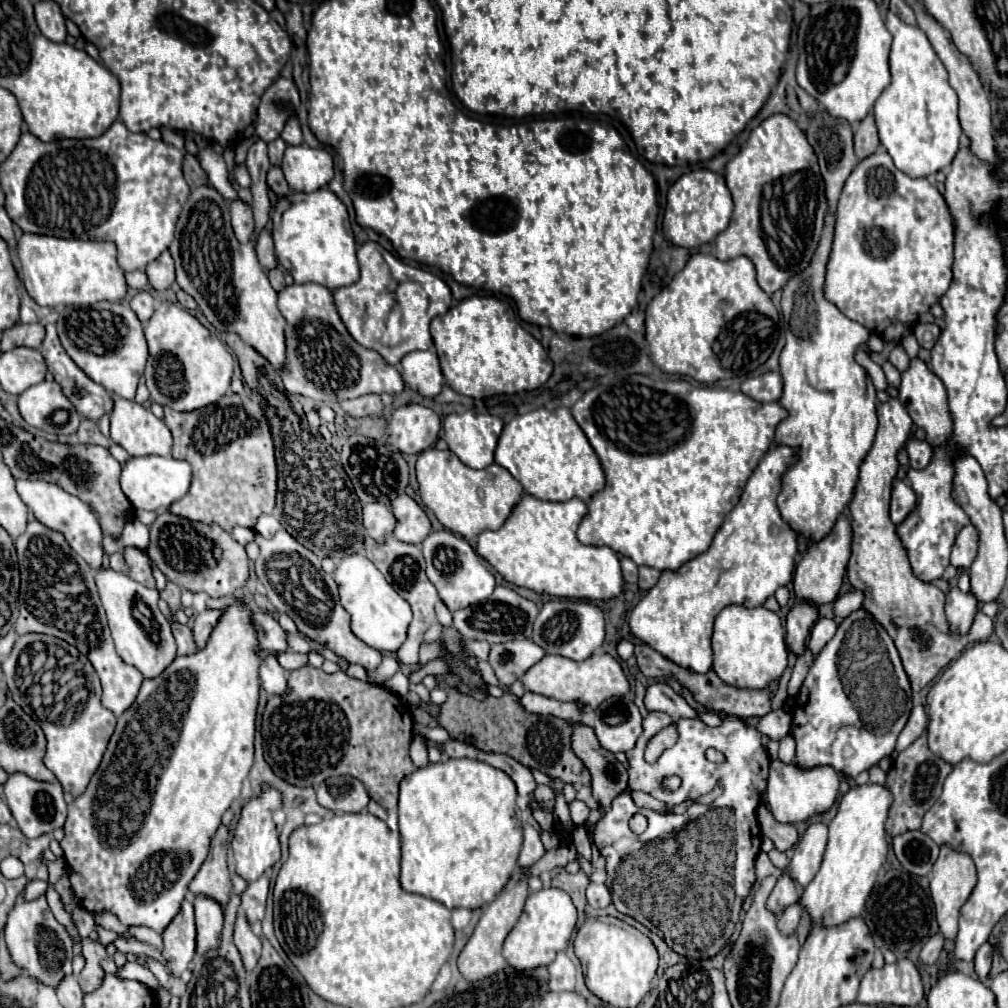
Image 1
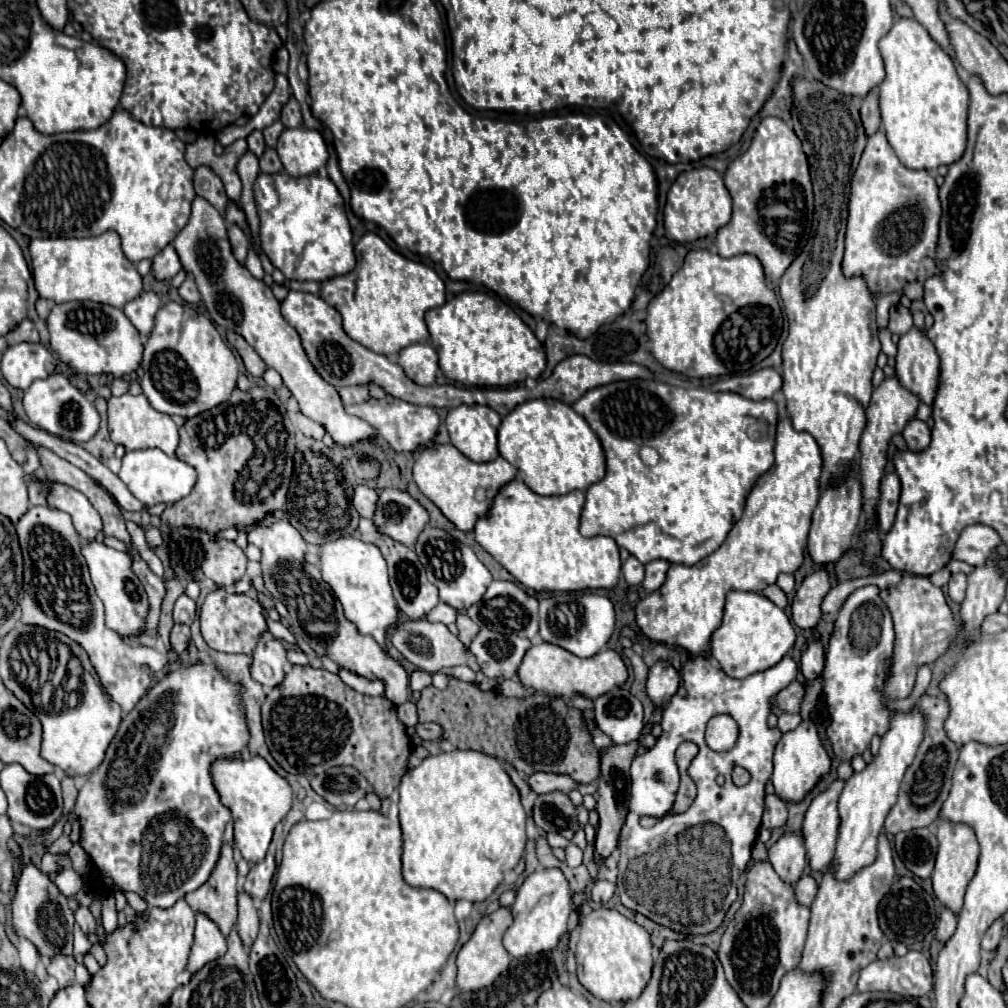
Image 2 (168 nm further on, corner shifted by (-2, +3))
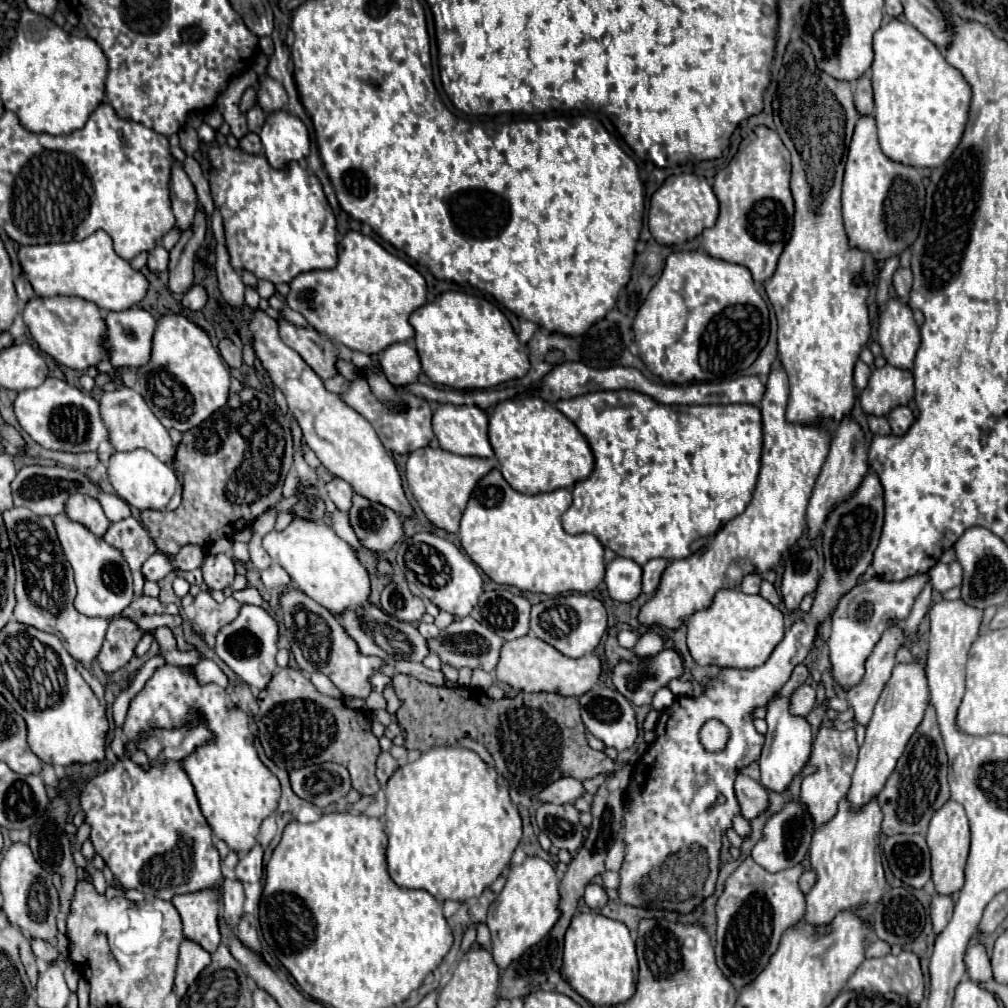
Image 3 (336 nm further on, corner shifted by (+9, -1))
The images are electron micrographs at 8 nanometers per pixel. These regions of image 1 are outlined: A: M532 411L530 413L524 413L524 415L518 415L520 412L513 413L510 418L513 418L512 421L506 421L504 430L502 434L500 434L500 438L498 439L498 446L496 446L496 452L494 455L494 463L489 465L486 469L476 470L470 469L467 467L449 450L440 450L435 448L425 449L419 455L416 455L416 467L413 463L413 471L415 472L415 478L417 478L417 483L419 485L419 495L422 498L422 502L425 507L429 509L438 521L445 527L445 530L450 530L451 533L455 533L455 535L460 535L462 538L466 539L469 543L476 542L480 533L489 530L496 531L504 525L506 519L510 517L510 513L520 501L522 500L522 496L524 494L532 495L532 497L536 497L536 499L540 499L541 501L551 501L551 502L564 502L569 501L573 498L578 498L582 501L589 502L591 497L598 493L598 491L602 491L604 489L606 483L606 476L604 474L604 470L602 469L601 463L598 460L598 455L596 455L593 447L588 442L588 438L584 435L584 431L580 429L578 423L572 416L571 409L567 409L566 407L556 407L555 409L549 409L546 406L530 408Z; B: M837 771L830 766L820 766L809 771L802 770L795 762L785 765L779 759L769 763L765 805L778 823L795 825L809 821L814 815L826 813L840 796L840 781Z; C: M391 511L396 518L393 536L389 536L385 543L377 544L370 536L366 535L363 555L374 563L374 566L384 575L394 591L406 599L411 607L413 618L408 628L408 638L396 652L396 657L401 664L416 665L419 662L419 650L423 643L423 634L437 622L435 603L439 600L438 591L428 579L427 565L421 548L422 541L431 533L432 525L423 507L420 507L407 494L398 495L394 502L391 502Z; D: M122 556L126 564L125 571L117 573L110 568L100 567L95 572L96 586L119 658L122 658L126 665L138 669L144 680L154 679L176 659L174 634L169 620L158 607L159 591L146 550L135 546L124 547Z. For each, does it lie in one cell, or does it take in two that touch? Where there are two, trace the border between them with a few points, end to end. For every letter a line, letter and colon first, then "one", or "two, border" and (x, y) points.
A: two, border (494, 462), (499, 464), (521, 486), (524, 493)
B: one
C: two, border (392, 536), (404, 542), (411, 542), (420, 546)
D: two, border (124, 571), (127, 576), (136, 581), (149, 588), (155, 588)

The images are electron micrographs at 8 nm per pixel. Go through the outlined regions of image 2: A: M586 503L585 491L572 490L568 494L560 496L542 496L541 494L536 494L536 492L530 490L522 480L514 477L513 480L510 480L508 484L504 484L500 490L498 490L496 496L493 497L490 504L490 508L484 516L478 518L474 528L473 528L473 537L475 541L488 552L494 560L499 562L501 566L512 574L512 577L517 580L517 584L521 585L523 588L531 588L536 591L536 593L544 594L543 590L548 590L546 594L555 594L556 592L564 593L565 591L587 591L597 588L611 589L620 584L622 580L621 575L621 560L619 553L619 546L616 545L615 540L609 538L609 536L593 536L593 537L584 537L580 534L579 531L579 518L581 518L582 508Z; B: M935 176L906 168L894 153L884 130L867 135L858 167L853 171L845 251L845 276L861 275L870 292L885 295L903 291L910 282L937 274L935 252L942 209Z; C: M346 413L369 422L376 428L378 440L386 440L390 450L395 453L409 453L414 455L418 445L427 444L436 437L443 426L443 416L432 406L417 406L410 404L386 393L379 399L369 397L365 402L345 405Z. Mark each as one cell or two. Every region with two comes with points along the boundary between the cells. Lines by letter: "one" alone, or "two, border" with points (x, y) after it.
A: one
B: one
C: one

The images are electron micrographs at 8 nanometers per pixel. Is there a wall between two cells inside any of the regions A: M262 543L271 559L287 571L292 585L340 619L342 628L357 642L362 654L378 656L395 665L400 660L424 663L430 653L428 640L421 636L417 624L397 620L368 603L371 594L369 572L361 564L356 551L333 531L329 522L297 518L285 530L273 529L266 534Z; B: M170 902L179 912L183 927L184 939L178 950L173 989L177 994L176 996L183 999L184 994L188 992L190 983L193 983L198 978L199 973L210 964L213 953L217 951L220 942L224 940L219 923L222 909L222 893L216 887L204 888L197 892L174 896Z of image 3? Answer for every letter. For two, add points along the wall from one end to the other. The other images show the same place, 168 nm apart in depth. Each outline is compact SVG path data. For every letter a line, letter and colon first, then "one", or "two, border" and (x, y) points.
A: two, border (367, 603), (365, 602), (358, 607), (343, 611), (339, 618)
B: two, border (184, 938), (188, 937), (196, 941), (211, 955)

